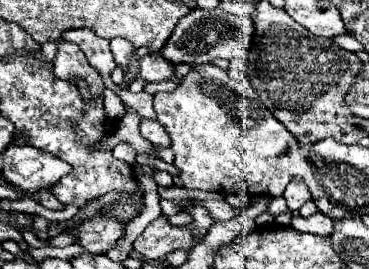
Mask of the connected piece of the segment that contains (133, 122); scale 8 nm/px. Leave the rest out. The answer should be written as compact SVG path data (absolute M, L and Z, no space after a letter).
M125 104L125 116L121 118L121 122L119 122L119 130L113 134L113 136L117 136L117 140L119 142L127 142L127 144L131 144L139 154L153 154L153 146L151 146L151 142L147 142L141 134L139 134L139 122L143 120L143 116L137 112L137 110L133 110L131 106L127 106Z

